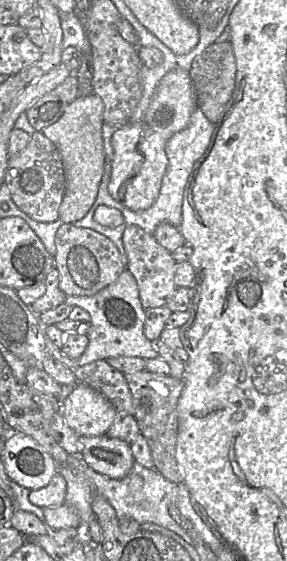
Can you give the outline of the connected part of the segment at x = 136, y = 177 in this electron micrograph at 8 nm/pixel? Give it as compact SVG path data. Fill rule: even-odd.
M176 68L160 79L150 103L139 121L114 126L116 130L111 137L113 147L112 169L108 184L108 192L114 200L135 212L144 211L152 206L159 194L162 178L168 165L165 144L172 135L188 125L190 116L196 108L196 96L189 70Z

